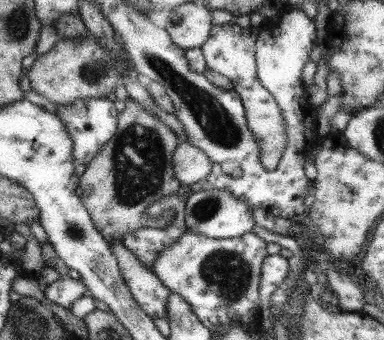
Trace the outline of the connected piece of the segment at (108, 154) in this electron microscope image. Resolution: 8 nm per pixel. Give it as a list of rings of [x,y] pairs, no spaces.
[[[127,99],[124,103],[125,108],[118,113],[115,135],[96,152],[86,164],[83,173],[78,176],[78,186],[83,190],[78,197],[81,205],[108,245],[111,242],[120,242],[123,235],[138,228],[157,228],[157,222],[145,214],[145,209],[163,197],[175,195],[180,185],[172,171],[172,154],[178,144],[175,134],[135,101]]]

